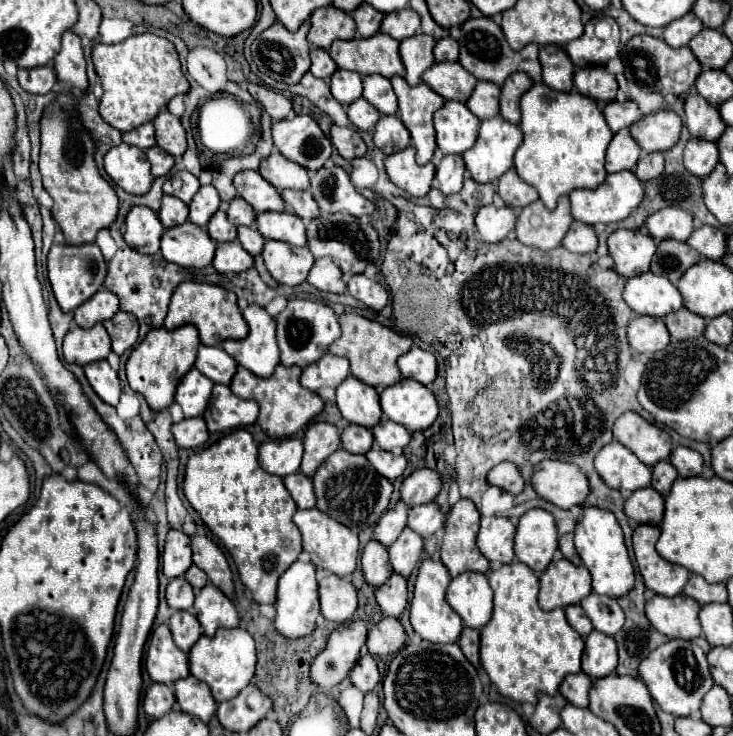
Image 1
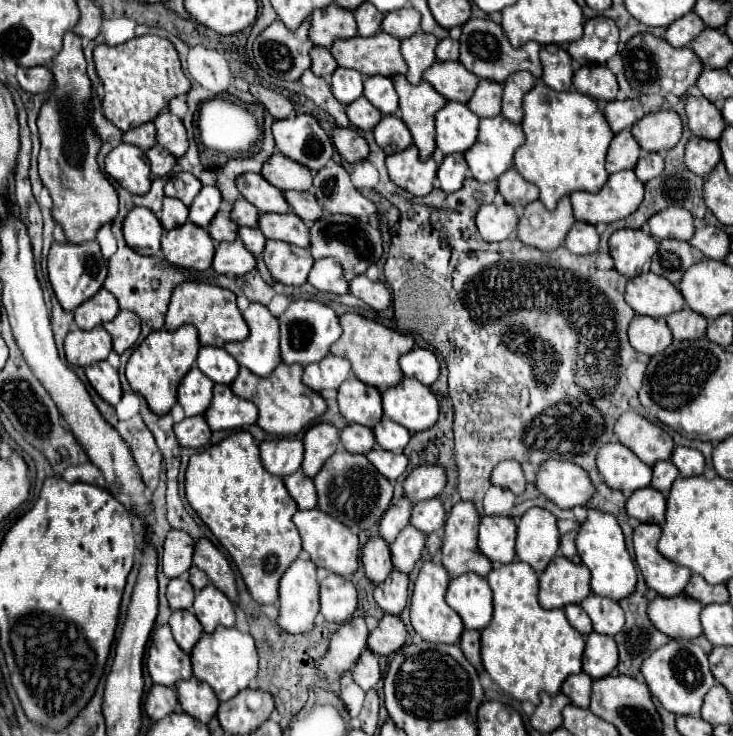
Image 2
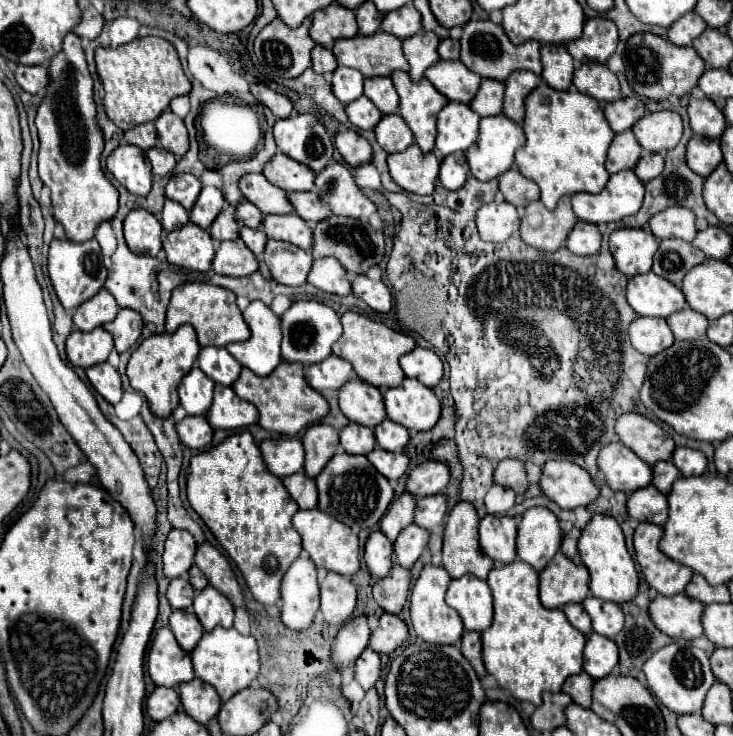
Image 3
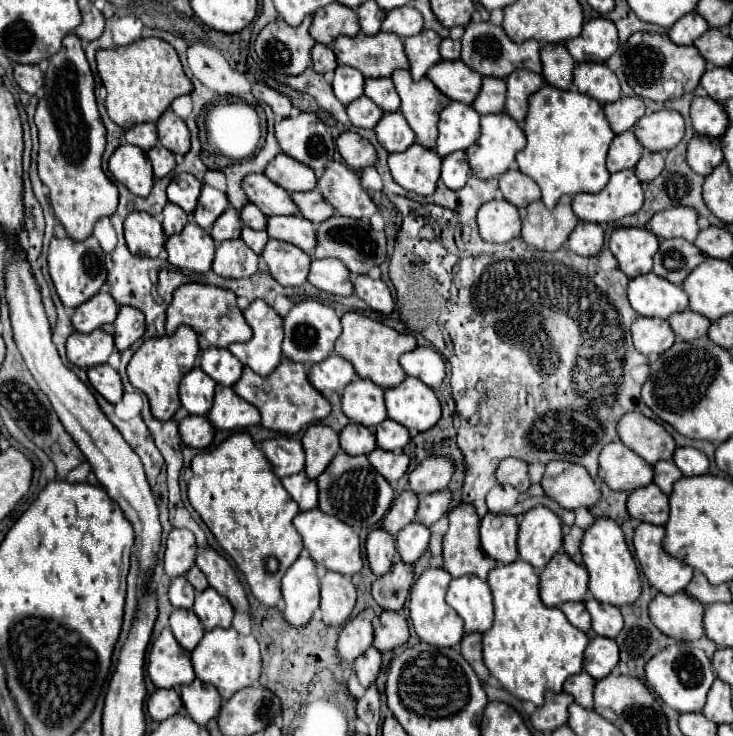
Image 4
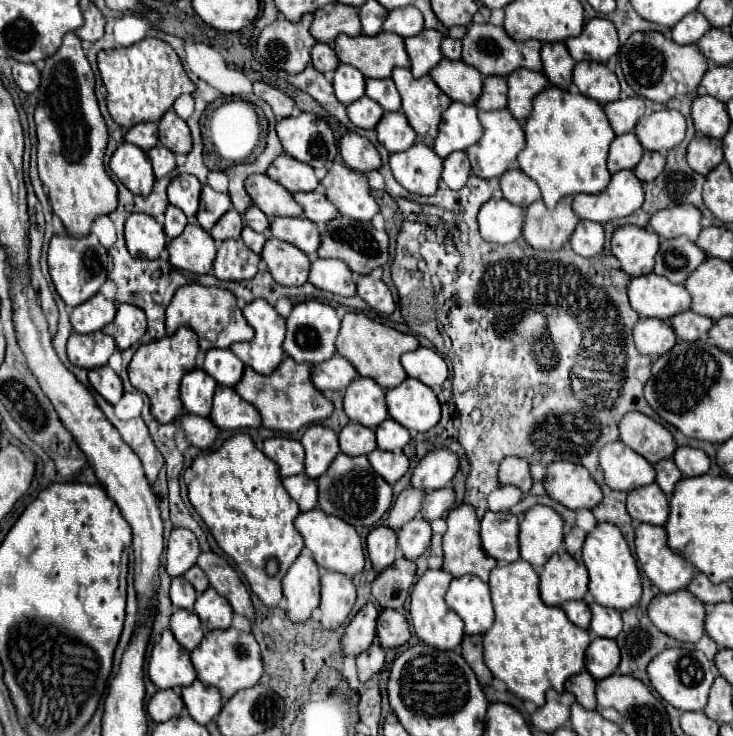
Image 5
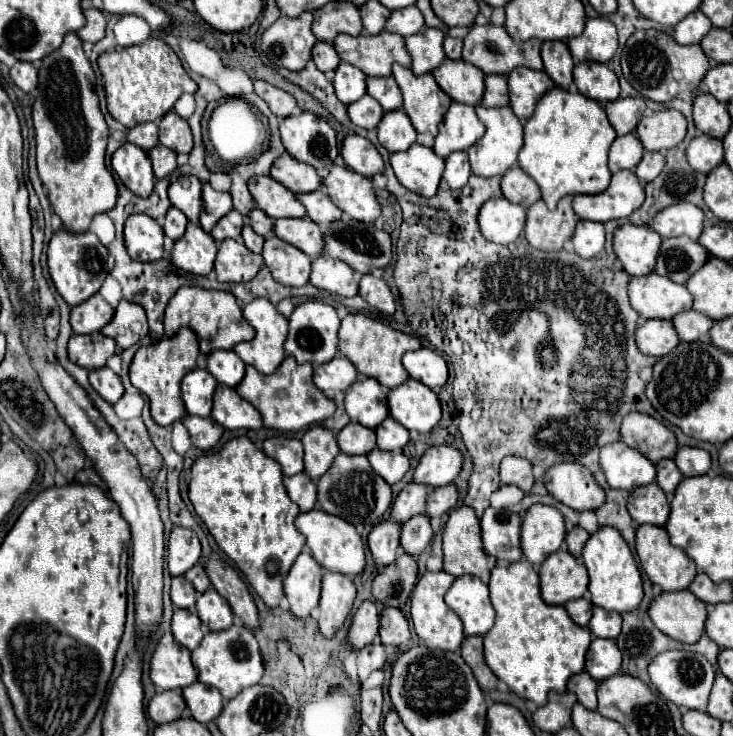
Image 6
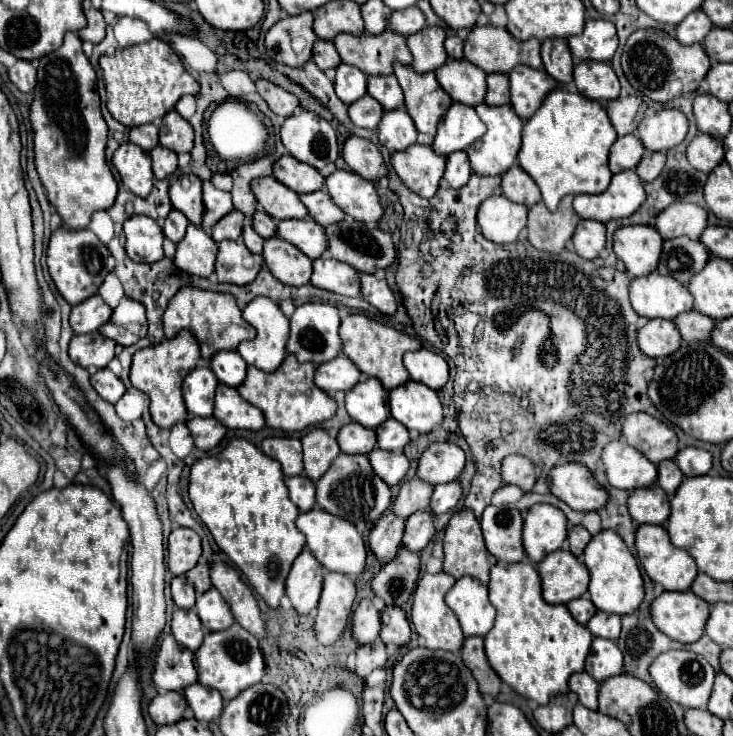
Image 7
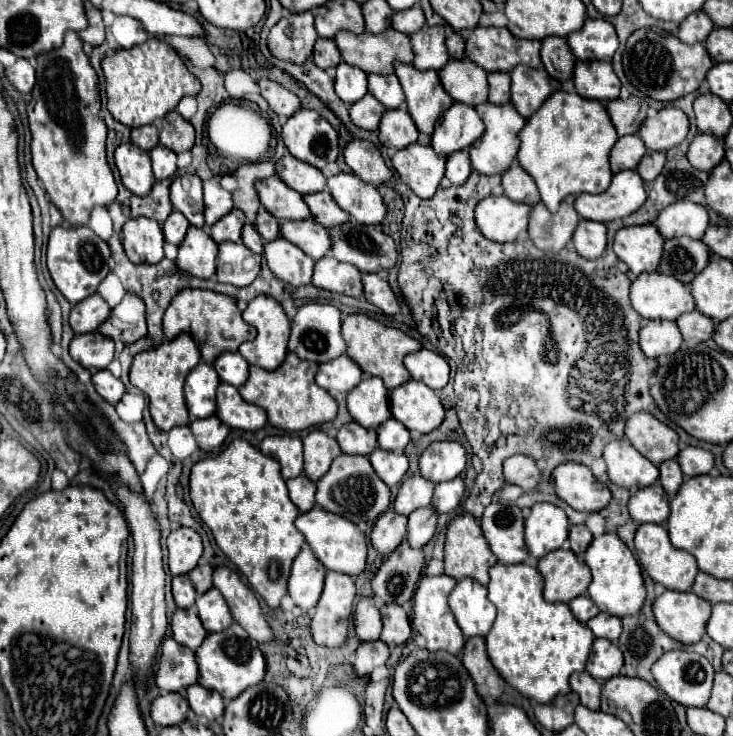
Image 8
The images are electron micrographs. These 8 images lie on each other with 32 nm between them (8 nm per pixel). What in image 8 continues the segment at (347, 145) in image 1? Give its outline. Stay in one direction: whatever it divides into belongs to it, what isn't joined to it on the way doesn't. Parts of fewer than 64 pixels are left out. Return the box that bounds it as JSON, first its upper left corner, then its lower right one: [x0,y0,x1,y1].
[344,140,392,188]

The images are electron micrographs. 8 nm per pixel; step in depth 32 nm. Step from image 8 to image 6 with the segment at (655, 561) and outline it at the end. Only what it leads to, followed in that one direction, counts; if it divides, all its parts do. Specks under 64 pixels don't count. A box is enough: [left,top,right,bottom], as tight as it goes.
[636,524,696,592]

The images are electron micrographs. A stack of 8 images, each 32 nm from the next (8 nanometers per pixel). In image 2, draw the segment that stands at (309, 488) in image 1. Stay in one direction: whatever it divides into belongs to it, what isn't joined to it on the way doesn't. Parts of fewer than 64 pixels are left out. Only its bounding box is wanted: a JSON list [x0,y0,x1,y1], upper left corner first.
[284,472,316,510]

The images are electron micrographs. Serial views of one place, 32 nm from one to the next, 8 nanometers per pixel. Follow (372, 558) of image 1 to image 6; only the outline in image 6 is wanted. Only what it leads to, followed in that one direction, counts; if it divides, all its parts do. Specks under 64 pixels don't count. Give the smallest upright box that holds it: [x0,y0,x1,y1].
[368,518,402,566]

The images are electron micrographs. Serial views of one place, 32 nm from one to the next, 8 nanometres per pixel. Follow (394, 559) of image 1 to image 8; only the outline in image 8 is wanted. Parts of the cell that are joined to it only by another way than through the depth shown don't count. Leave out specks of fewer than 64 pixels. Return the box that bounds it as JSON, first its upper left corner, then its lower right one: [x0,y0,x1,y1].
[406,506,438,548]

